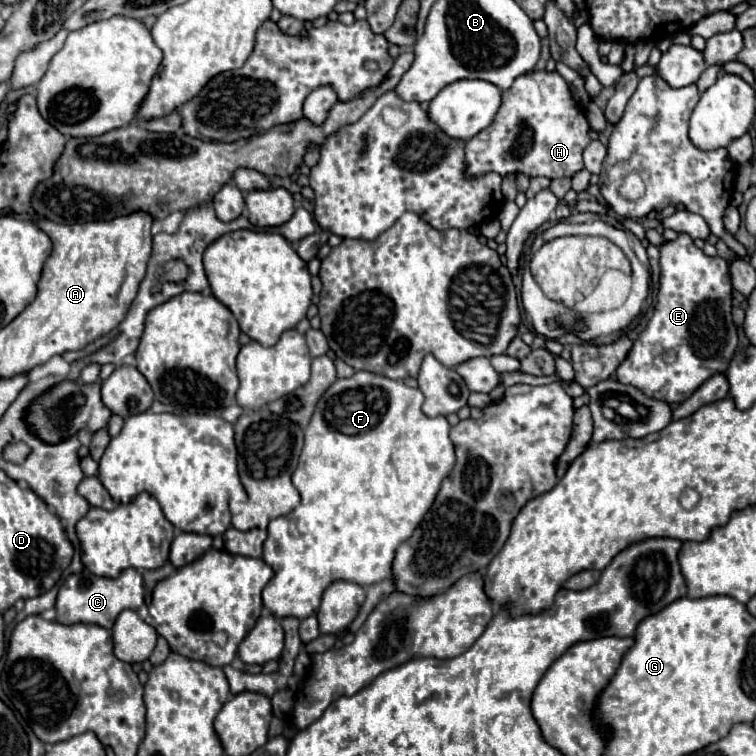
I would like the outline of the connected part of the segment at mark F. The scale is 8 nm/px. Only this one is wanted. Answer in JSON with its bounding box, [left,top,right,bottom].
[262,371,456,619]

